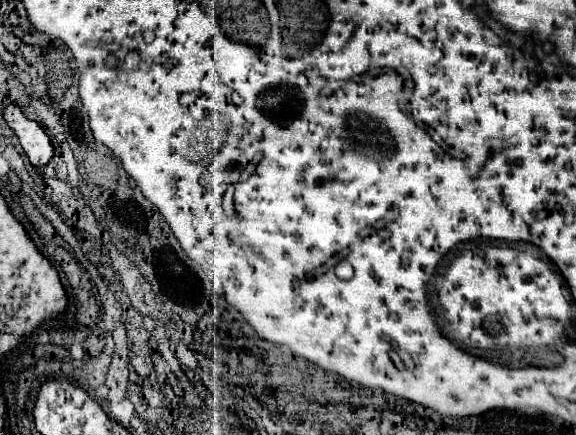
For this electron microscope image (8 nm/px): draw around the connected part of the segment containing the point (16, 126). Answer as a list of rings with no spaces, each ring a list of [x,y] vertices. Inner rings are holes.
[[[8,105],[2,109],[2,117],[6,119],[8,127],[14,131],[14,135],[20,139],[20,145],[24,149],[24,153],[28,155],[30,163],[34,167],[46,165],[54,153],[52,143],[48,139],[48,135],[44,133],[44,129],[36,123],[30,121],[18,105]]]

